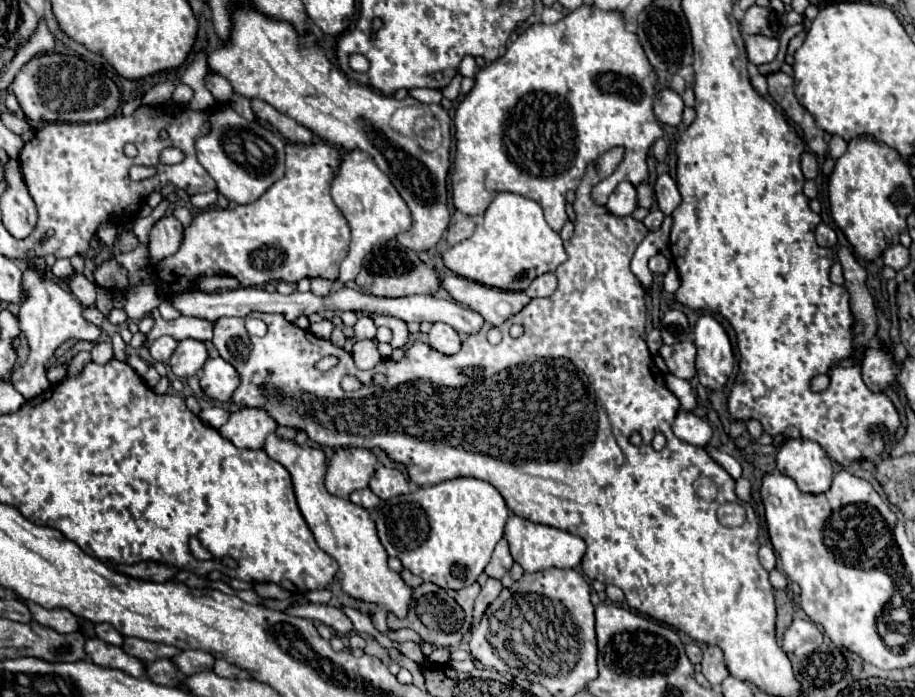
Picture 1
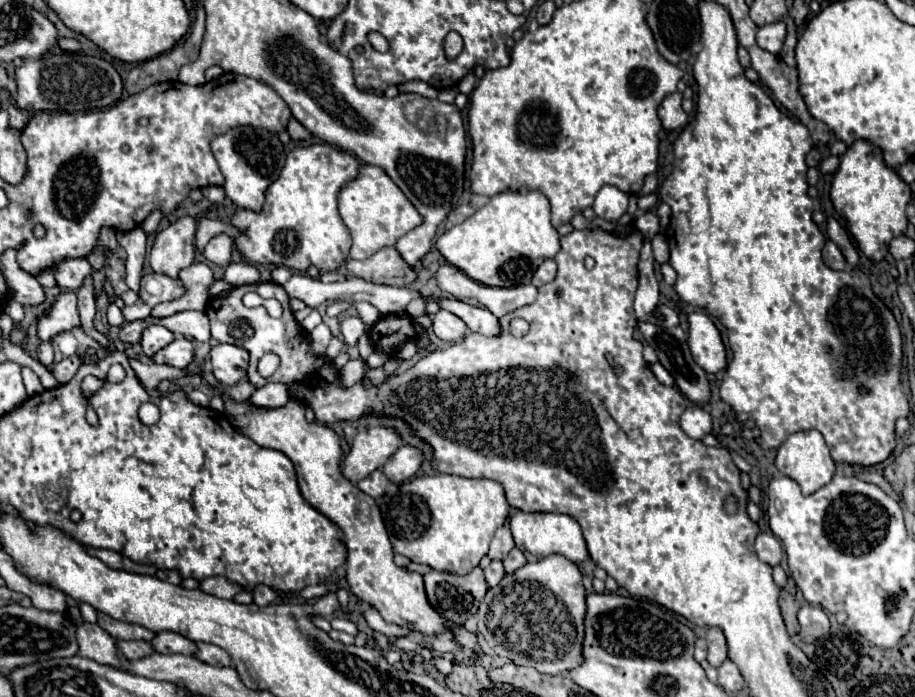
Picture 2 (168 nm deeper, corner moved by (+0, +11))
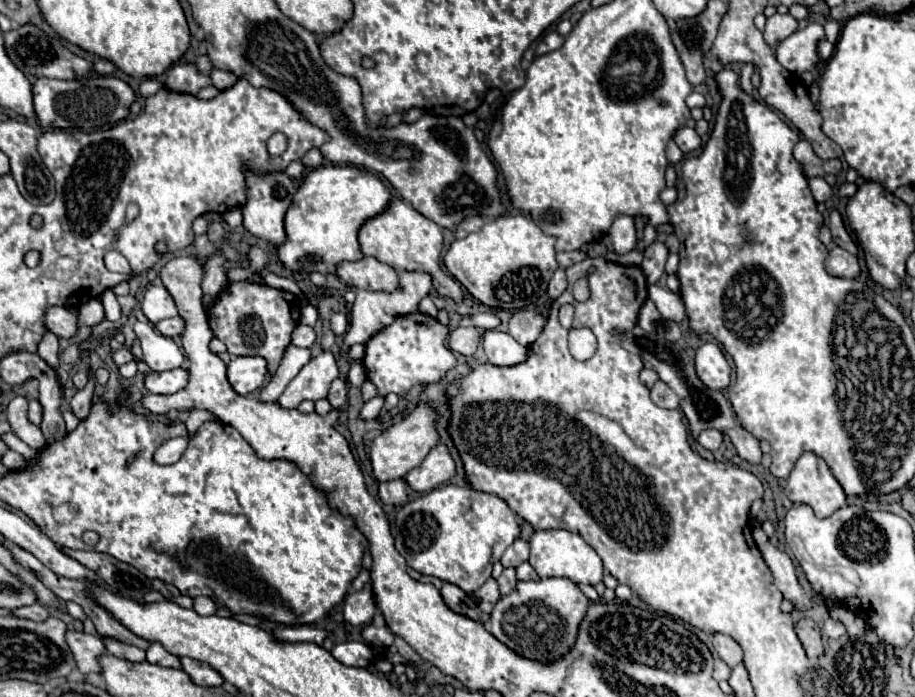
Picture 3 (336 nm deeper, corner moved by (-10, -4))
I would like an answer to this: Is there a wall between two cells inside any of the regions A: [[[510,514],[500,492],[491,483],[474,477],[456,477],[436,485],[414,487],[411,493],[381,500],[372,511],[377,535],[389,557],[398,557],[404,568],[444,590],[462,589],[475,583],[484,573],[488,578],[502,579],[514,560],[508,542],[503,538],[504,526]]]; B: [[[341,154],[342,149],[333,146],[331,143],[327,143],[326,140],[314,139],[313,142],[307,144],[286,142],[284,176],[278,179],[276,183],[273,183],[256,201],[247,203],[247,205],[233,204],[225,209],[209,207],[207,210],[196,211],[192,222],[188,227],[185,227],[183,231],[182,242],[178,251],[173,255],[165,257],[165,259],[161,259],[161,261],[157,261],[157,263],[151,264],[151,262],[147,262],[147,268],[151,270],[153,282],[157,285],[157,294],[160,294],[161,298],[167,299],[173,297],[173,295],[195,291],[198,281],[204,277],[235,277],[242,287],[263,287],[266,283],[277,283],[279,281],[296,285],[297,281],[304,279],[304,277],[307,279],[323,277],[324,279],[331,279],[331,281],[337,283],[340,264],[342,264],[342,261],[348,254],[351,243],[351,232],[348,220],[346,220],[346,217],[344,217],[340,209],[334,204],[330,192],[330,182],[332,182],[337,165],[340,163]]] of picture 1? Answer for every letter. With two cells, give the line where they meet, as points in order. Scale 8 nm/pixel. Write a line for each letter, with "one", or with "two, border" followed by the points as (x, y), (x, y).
A: two, border (503, 538), (494, 546), (484, 570)
B: one

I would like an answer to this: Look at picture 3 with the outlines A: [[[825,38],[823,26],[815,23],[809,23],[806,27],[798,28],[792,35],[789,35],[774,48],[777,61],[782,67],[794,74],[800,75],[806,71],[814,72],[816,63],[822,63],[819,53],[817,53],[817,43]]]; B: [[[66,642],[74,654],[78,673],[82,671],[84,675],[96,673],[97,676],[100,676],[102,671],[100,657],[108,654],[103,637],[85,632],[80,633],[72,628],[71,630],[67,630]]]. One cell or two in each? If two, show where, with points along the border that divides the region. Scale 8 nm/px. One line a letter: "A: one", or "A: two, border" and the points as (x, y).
A: one
B: one

